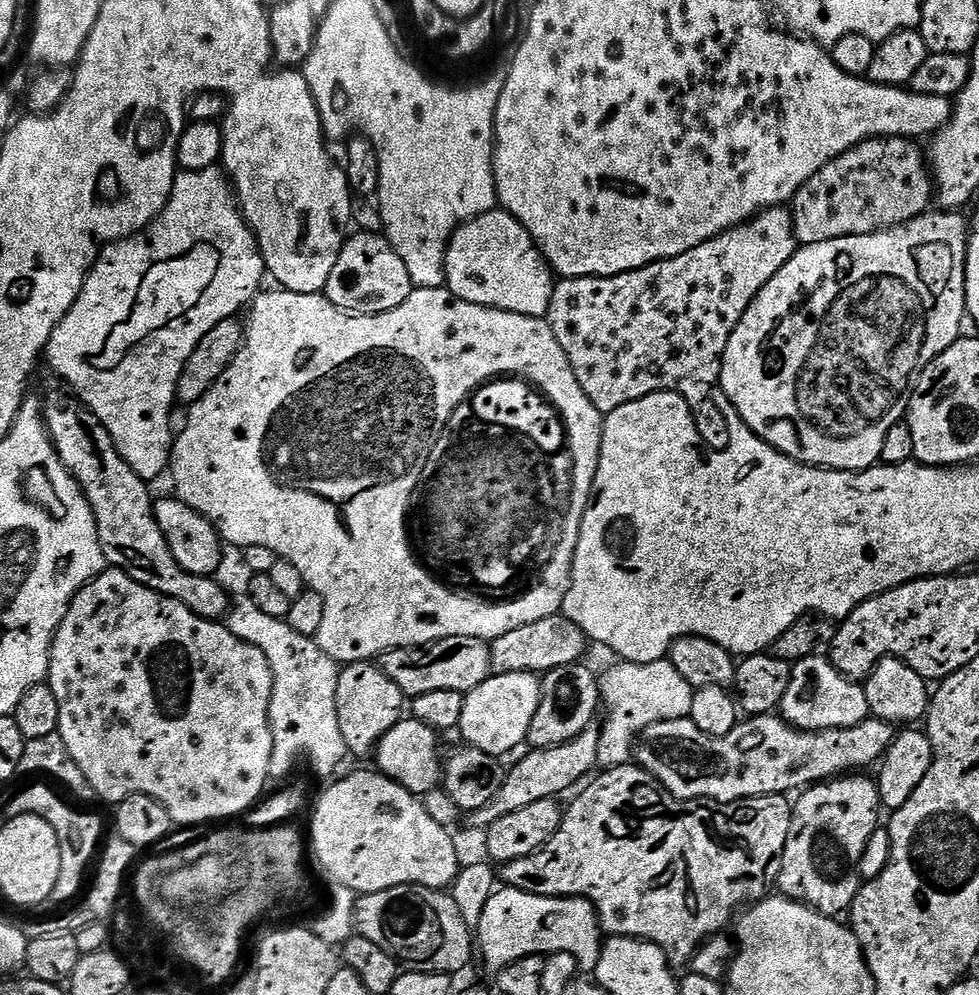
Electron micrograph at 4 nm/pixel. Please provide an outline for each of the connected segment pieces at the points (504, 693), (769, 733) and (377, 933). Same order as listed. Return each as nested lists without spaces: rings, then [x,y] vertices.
[[[530,672],[493,674],[474,691],[467,693],[458,729],[459,735],[464,735],[464,744],[497,758],[504,758],[507,752],[514,751],[519,744],[523,745],[528,739],[530,722],[534,722],[534,710],[538,710],[540,682],[541,677]]]
[[[776,714],[753,716],[750,722],[737,723],[736,728],[730,730],[730,734],[725,736],[702,734],[702,730],[698,730],[698,726],[694,726],[692,719],[685,718],[683,720],[667,720],[641,732],[634,748],[634,760],[649,777],[653,776],[651,779],[673,801],[715,802],[717,805],[723,806],[747,802],[755,796],[778,796],[789,794],[788,792],[792,791],[795,793],[797,790],[807,789],[811,785],[827,782],[841,774],[848,774],[853,770],[864,770],[860,768],[866,767],[867,764],[875,765],[887,754],[893,739],[893,725],[875,718],[863,720],[861,724],[853,728],[805,732],[793,728],[787,720]]]
[[[405,886],[361,895],[356,902],[354,928],[359,936],[389,952],[401,965],[418,972],[457,974],[471,962],[472,956],[474,960],[473,929],[463,920],[458,906],[444,890]]]

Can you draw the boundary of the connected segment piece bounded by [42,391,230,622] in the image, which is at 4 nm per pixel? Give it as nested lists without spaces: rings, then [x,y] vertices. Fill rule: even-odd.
[[[67,391],[64,392],[52,392],[48,396],[48,401],[43,401],[44,426],[52,438],[58,458],[64,463],[66,470],[76,480],[76,483],[84,491],[85,498],[88,499],[88,504],[96,519],[96,539],[100,541],[105,561],[111,567],[118,568],[130,578],[134,578],[134,582],[138,582],[158,594],[168,596],[172,600],[182,602],[195,616],[200,616],[203,620],[216,622],[227,617],[230,607],[227,590],[219,584],[219,579],[211,576],[195,576],[182,570],[182,566],[178,566],[174,554],[170,554],[170,546],[166,546],[166,538],[156,521],[154,496],[148,493],[149,485],[144,477],[139,476],[120,457],[106,426],[100,422],[99,418],[79,399],[73,398]]]

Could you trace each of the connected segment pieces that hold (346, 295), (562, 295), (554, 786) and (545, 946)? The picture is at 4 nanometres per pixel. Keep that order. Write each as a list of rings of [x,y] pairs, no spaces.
[[[360,232],[357,234],[349,235],[348,239],[344,241],[342,246],[342,254],[338,254],[338,262],[334,262],[334,270],[330,270],[330,282],[326,282],[324,287],[323,295],[328,297],[328,301],[334,306],[338,306],[341,312],[351,312],[357,316],[377,316],[383,312],[389,312],[394,310],[398,306],[402,306],[402,302],[406,302],[406,298],[414,290],[414,285],[410,274],[406,274],[406,262],[402,262],[402,258],[398,258],[398,254],[392,248],[391,244],[388,243],[387,239],[383,235],[377,234],[375,236],[372,232]]]
[[[787,207],[768,208],[746,223],[739,224],[736,228],[728,228],[722,234],[702,242],[702,246],[694,246],[694,250],[686,250],[686,254],[678,254],[669,260],[659,260],[617,276],[574,276],[561,279],[552,289],[546,319],[554,330],[554,338],[558,338],[558,346],[566,350],[566,358],[570,358],[570,366],[574,366],[574,378],[578,378],[578,386],[582,386],[586,398],[594,402],[598,411],[607,414],[618,410],[618,406],[626,406],[626,402],[646,398],[655,392],[678,392],[689,402],[696,402],[699,396],[710,395],[712,388],[714,392],[720,382],[720,367],[724,361],[726,342],[730,342],[730,334],[734,334],[742,314],[746,314],[750,302],[754,302],[762,286],[766,286],[766,282],[770,282],[770,278],[774,278],[774,274],[778,274],[778,270],[786,266],[786,262],[790,262],[797,250],[798,241],[793,217],[793,213]]]
[[[593,726],[582,730],[582,734],[578,734],[578,738],[574,738],[570,743],[562,746],[554,746],[553,748],[534,748],[525,751],[525,756],[513,766],[504,777],[504,784],[498,790],[498,794],[485,806],[482,810],[478,810],[474,814],[474,820],[481,830],[487,829],[496,823],[497,820],[503,820],[504,817],[512,815],[514,812],[520,812],[523,808],[534,806],[534,802],[542,802],[553,798],[563,797],[570,790],[570,786],[581,783],[591,768],[597,767],[596,759],[598,758],[598,742],[600,741],[600,728]]]
[[[507,886],[497,887],[492,893],[474,932],[478,937],[479,959],[480,956],[484,959],[485,966],[492,971],[492,974],[499,974],[506,966],[522,958],[531,956],[547,958],[553,952],[569,952],[575,958],[577,965],[595,966],[602,947],[600,919],[596,917],[596,910],[589,900],[583,900],[580,896],[539,896]]]

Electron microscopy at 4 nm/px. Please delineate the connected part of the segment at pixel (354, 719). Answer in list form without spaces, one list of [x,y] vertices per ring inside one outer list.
[[[372,662],[345,664],[340,668],[336,709],[338,726],[342,726],[342,738],[349,753],[353,757],[364,756],[367,752],[369,755],[405,715],[406,697],[404,691],[384,673],[383,667]]]

